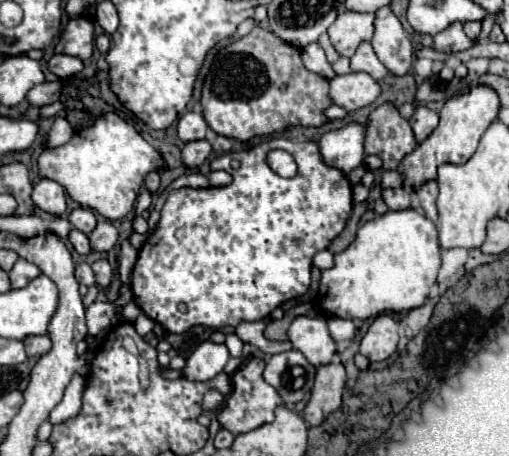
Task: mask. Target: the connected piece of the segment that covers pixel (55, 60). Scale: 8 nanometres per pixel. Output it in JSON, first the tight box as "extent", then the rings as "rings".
{"extent":[48,55,82,79],"rings":[[[54,55],[48,63],[50,71],[56,73],[60,79],[68,79],[74,77],[76,73],[82,71],[82,61],[72,57],[72,55]]]}

